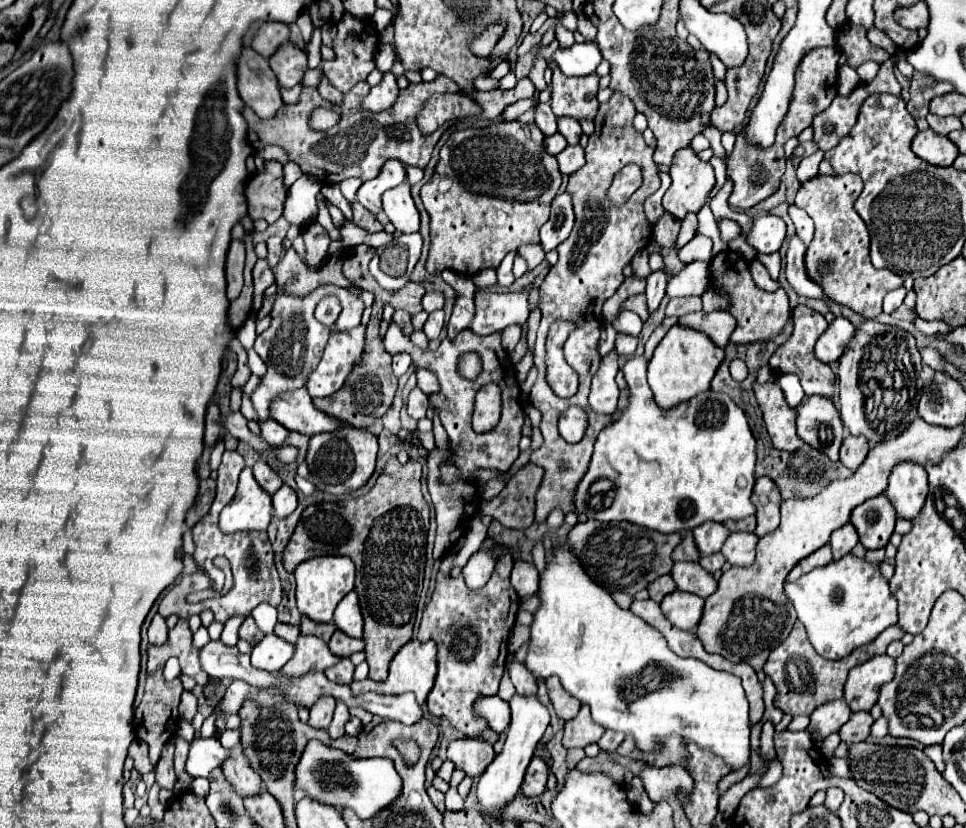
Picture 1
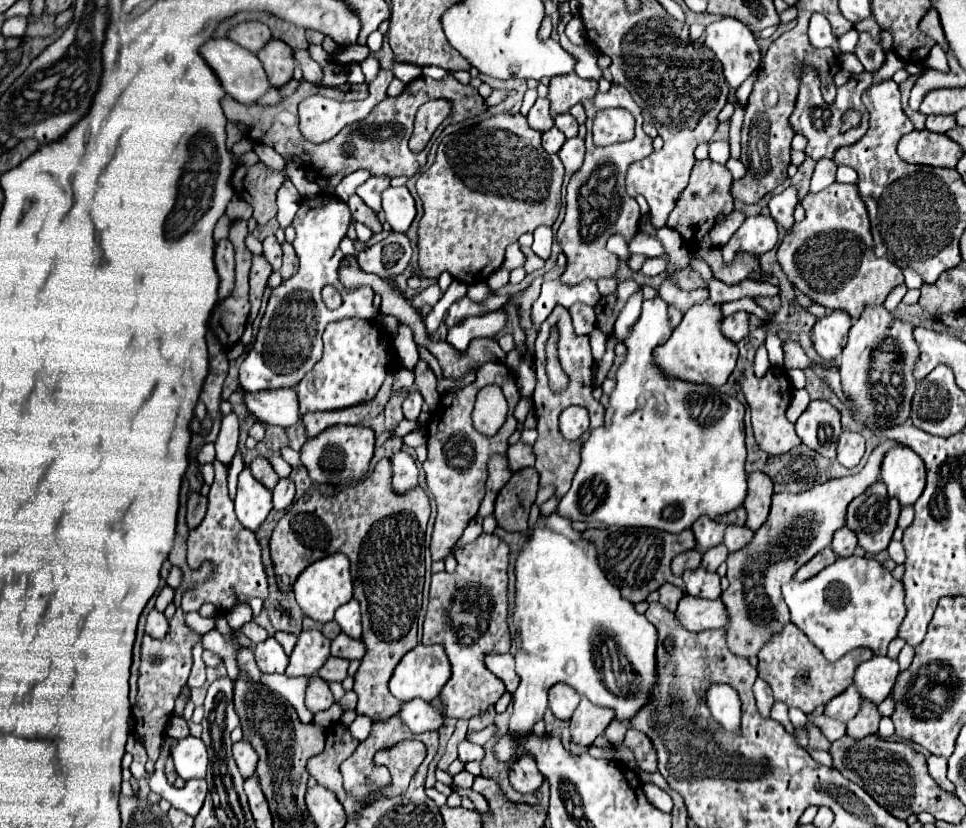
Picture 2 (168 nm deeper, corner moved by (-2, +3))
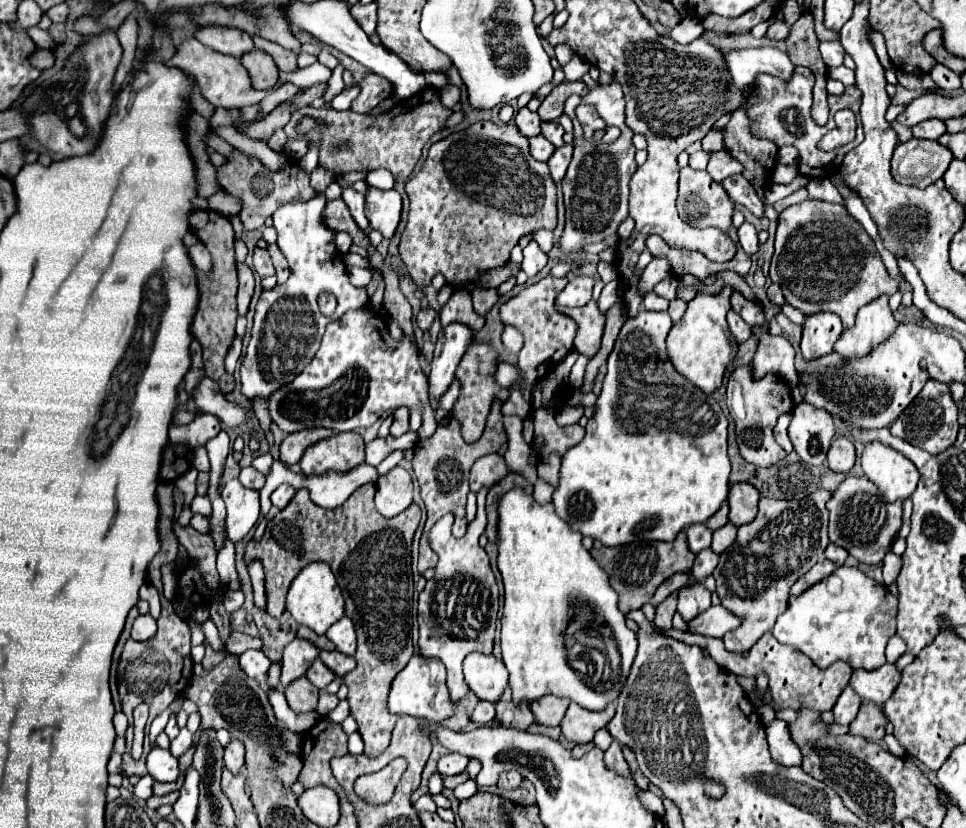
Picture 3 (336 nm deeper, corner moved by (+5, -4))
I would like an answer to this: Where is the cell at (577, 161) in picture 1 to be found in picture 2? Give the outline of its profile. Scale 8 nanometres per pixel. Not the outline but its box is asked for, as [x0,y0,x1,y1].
[558,138,584,176]

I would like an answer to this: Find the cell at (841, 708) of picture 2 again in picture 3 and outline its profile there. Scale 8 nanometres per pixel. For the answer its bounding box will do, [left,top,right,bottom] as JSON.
[833,687,861,725]

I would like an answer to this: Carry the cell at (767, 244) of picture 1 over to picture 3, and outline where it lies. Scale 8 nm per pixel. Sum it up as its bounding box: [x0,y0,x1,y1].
[737,223,759,255]

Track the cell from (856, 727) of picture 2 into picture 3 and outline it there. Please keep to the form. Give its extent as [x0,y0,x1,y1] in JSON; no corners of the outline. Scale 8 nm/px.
[849,703,885,741]

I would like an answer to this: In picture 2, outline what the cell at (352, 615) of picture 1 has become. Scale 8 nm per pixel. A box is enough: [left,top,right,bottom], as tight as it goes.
[334,598,362,640]

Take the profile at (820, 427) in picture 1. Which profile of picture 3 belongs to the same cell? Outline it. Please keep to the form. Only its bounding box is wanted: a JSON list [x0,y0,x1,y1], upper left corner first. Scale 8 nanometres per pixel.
[789,403,835,465]

